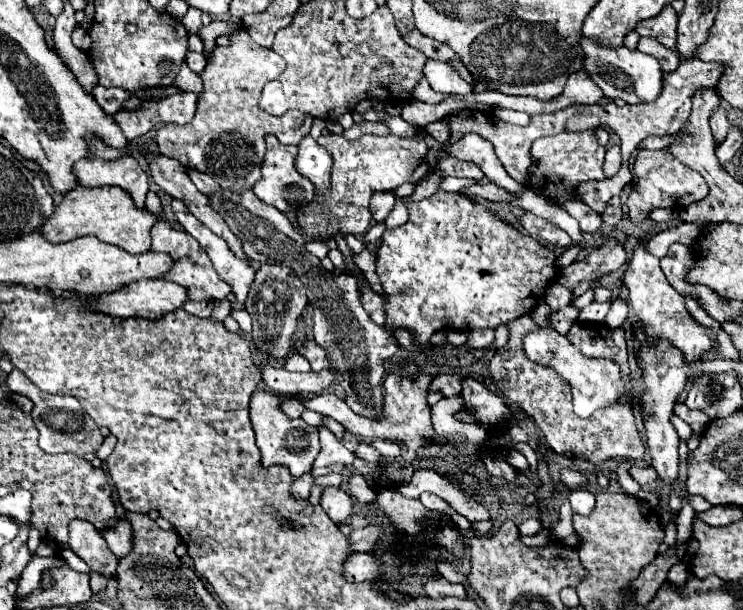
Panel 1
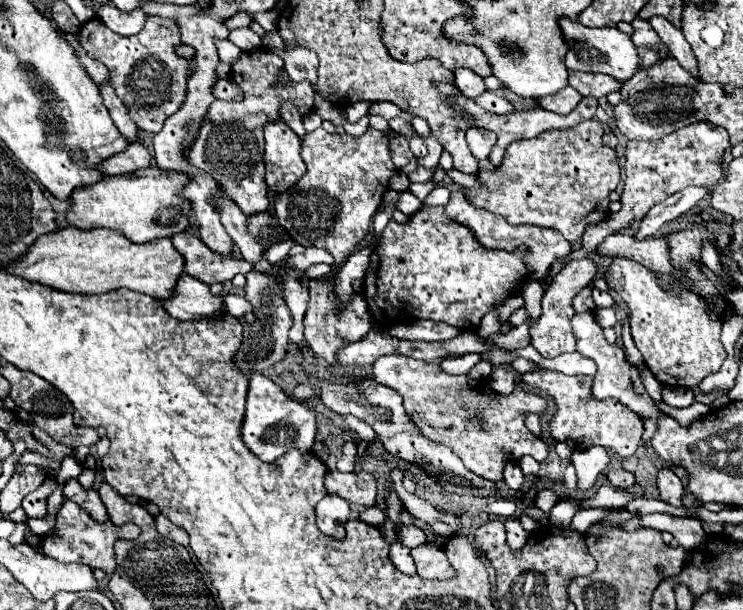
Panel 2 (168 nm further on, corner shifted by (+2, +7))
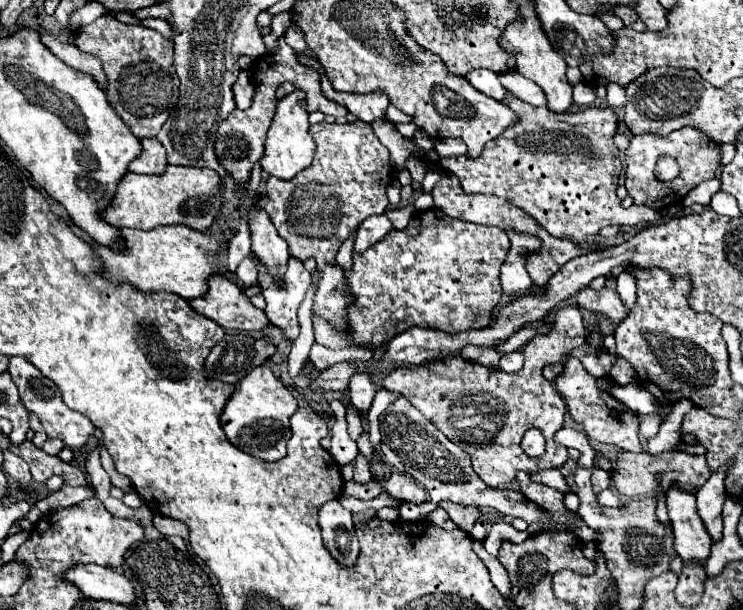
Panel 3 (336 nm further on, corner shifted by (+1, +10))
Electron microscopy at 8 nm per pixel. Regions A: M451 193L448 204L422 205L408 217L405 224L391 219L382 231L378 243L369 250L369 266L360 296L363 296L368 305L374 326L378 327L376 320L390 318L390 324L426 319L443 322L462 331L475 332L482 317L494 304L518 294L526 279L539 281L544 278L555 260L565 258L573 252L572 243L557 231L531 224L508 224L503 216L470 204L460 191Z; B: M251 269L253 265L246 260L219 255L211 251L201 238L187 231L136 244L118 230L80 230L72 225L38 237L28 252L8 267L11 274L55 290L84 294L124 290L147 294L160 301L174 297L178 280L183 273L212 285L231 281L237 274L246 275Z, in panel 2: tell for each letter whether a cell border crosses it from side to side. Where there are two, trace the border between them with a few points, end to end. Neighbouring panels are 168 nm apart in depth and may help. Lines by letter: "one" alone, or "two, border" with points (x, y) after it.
A: two, border (445, 206), (445, 213), (464, 224), (483, 245), (511, 252), (521, 247), (529, 278)
B: two, border (171, 237), (173, 245), (183, 257), (184, 272)

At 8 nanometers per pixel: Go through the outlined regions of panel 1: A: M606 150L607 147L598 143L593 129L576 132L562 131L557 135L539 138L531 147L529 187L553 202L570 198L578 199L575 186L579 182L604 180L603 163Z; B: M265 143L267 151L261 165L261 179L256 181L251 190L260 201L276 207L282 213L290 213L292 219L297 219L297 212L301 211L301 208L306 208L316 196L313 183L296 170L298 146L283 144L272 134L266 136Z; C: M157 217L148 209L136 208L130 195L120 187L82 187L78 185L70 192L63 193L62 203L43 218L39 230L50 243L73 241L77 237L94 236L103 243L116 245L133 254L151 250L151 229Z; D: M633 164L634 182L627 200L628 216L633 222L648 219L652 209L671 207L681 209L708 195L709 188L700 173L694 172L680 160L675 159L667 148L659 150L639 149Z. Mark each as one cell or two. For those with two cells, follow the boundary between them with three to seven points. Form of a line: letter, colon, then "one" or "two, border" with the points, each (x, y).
A: one
B: one
C: one
D: one

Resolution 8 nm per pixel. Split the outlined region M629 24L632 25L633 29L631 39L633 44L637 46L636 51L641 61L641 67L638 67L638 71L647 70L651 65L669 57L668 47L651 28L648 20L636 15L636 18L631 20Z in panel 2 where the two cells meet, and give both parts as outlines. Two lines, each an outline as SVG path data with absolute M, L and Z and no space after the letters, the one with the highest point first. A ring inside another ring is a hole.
M636 15L636 18L631 20L629 24L632 25L633 29L633 34L631 35L633 44L637 47L655 47L659 51L660 57L669 57L668 47L660 40L654 29L651 28L648 20L644 20L639 15Z
M637 47L636 51L641 61L641 67L638 67L638 71L647 70L651 65L657 64L658 61L663 60L663 57L659 56L659 51L648 47Z

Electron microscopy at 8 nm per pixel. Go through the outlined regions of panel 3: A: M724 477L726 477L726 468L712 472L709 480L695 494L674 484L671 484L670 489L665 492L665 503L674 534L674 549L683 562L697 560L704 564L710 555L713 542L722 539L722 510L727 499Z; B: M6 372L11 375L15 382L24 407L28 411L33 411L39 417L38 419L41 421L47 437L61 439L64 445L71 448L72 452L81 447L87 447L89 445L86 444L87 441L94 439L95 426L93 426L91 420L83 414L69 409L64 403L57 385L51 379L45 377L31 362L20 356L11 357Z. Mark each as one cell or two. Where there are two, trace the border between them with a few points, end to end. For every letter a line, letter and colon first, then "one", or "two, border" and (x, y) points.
A: two, border (694, 494), (698, 517), (713, 541)
B: one

